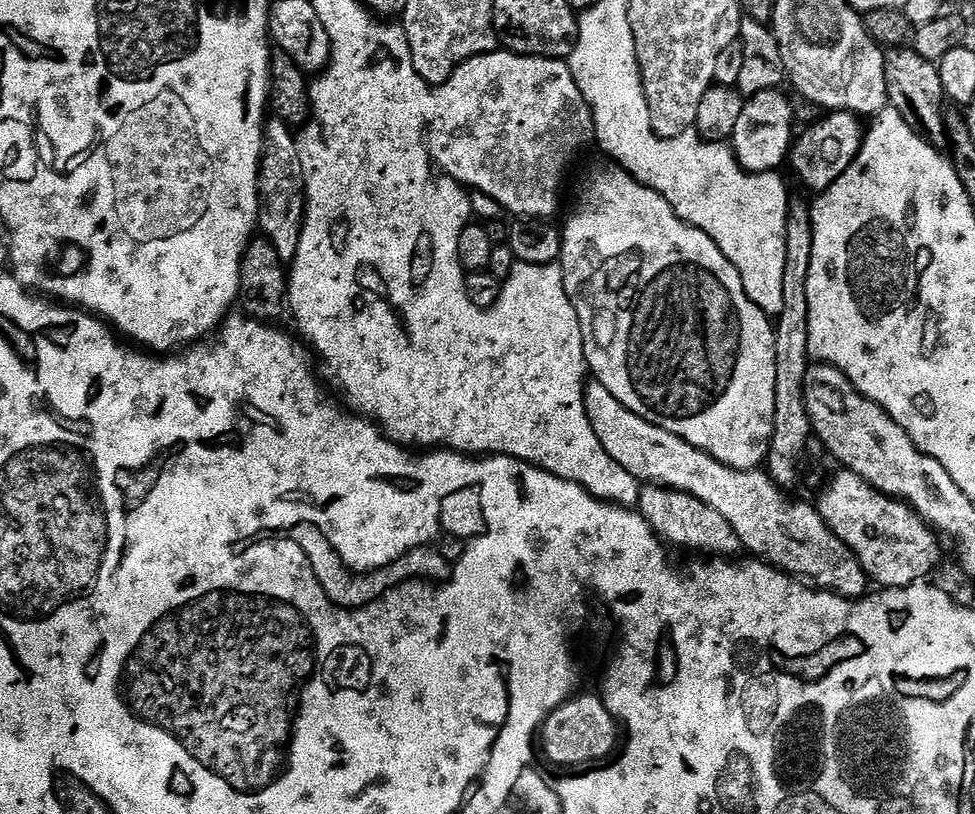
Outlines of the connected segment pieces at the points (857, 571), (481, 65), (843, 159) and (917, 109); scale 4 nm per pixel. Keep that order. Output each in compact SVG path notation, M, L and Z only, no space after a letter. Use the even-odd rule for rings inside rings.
M595 378L585 383L584 405L586 418L590 418L590 426L594 426L594 434L598 434L598 442L602 442L606 454L610 454L610 458L614 458L614 462L618 462L622 470L626 470L635 480L644 484L658 484L662 488L685 492L706 502L706 506L714 506L714 510L718 510L718 514L722 514L722 518L730 522L745 553L826 592L837 592L840 596L859 598L869 591L870 581L858 558L830 530L830 526L826 526L826 522L820 517L819 507L812 505L811 508L810 505L799 504L796 500L788 501L784 497L787 496L785 489L777 488L767 471L740 472L736 468L718 462L710 454L690 446L690 442L670 434L670 430L654 426L638 418L638 414L626 410L622 402L618 402L618 398L614 398L614 394L610 394L610 390L606 390L606 386L602 386L602 382L598 382Z
M507 50L487 52L484 56L475 56L460 64L452 72L452 77L439 85L432 93L432 108L434 111L430 116L430 123L426 133L426 143L432 157L432 163L445 176L460 181L465 188L473 193L482 192L500 204L501 209L513 212L516 218L532 218L528 216L552 216L560 208L560 187L564 184L564 175L568 167L576 160L576 155L587 146L593 143L596 130L596 121L592 118L592 109L584 101L584 96L578 90L578 86L572 77L572 70L564 60L547 60L541 56L518 56Z
M829 111L825 120L820 120L809 132L799 133L798 139L793 143L790 153L790 165L797 176L804 180L812 194L819 194L830 187L854 162L864 144L866 131L861 117L853 112Z
M897 47L885 55L884 69L889 105L906 118L906 122L924 141L943 149L948 144L948 127L944 124L946 97L937 65L923 60L911 47Z

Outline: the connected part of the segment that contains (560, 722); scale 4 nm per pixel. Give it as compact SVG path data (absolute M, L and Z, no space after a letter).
M576 694L548 715L542 725L538 740L542 745L543 755L545 752L549 762L556 764L552 766L560 770L584 770L589 766L596 766L607 761L617 751L616 732L618 736L617 722L606 710L603 699L599 695L579 696Z

